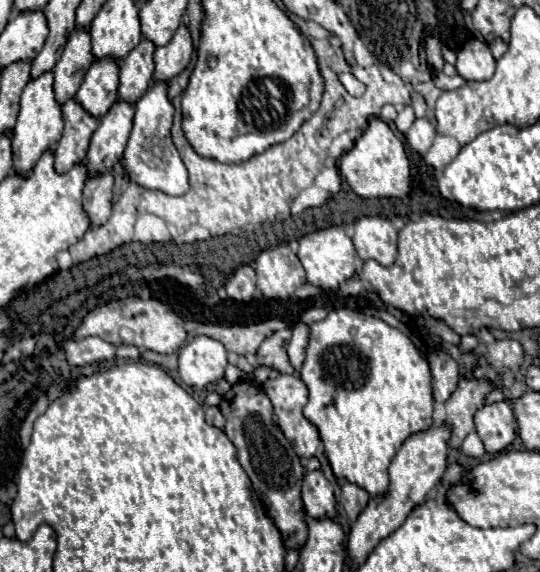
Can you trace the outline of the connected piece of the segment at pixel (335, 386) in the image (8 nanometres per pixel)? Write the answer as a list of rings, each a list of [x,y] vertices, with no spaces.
[[[338,308],[328,312],[320,322],[310,324],[306,358],[300,368],[300,378],[308,386],[310,400],[304,406],[304,416],[318,428],[324,452],[336,478],[346,478],[364,488],[370,496],[380,496],[388,490],[388,466],[402,442],[432,426],[432,384],[430,366],[420,356],[412,340],[384,320],[366,316],[356,310]]]

